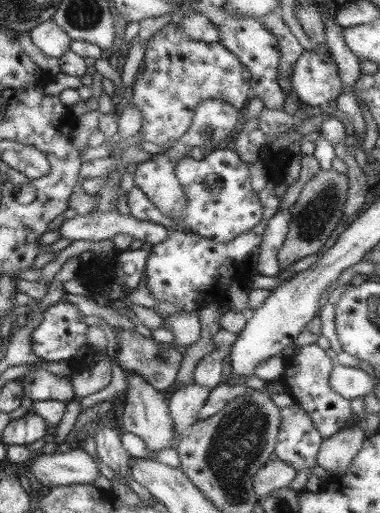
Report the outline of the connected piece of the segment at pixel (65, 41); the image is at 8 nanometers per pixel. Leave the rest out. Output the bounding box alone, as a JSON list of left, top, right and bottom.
[28,19,70,58]

